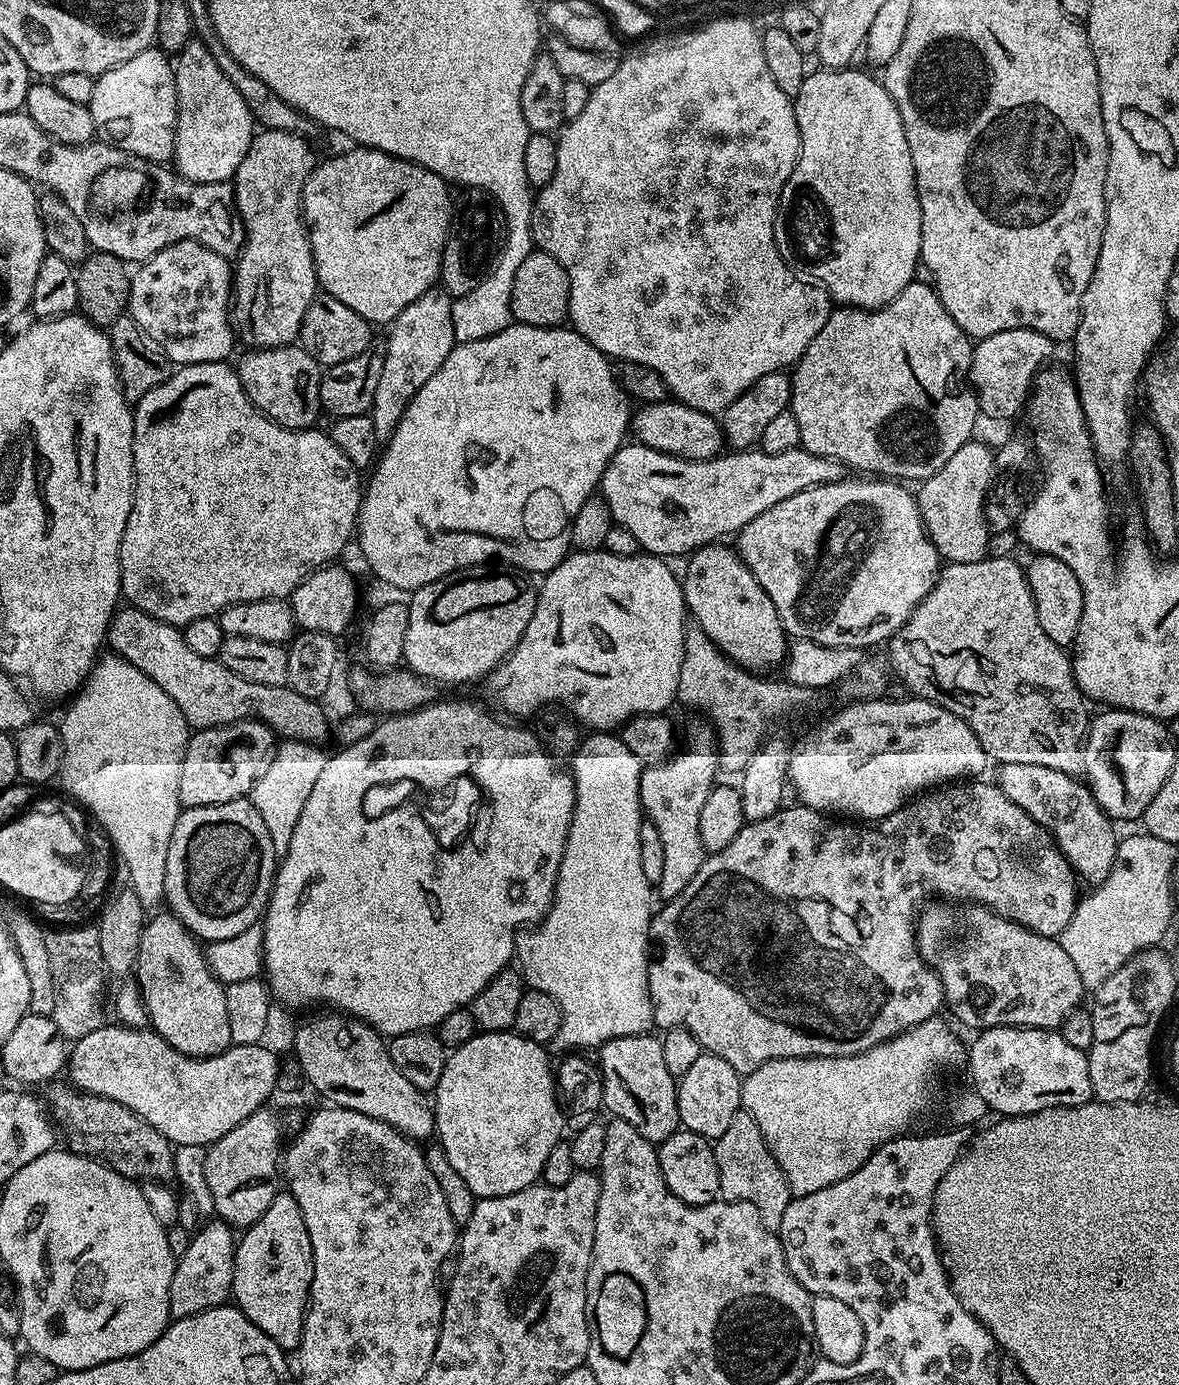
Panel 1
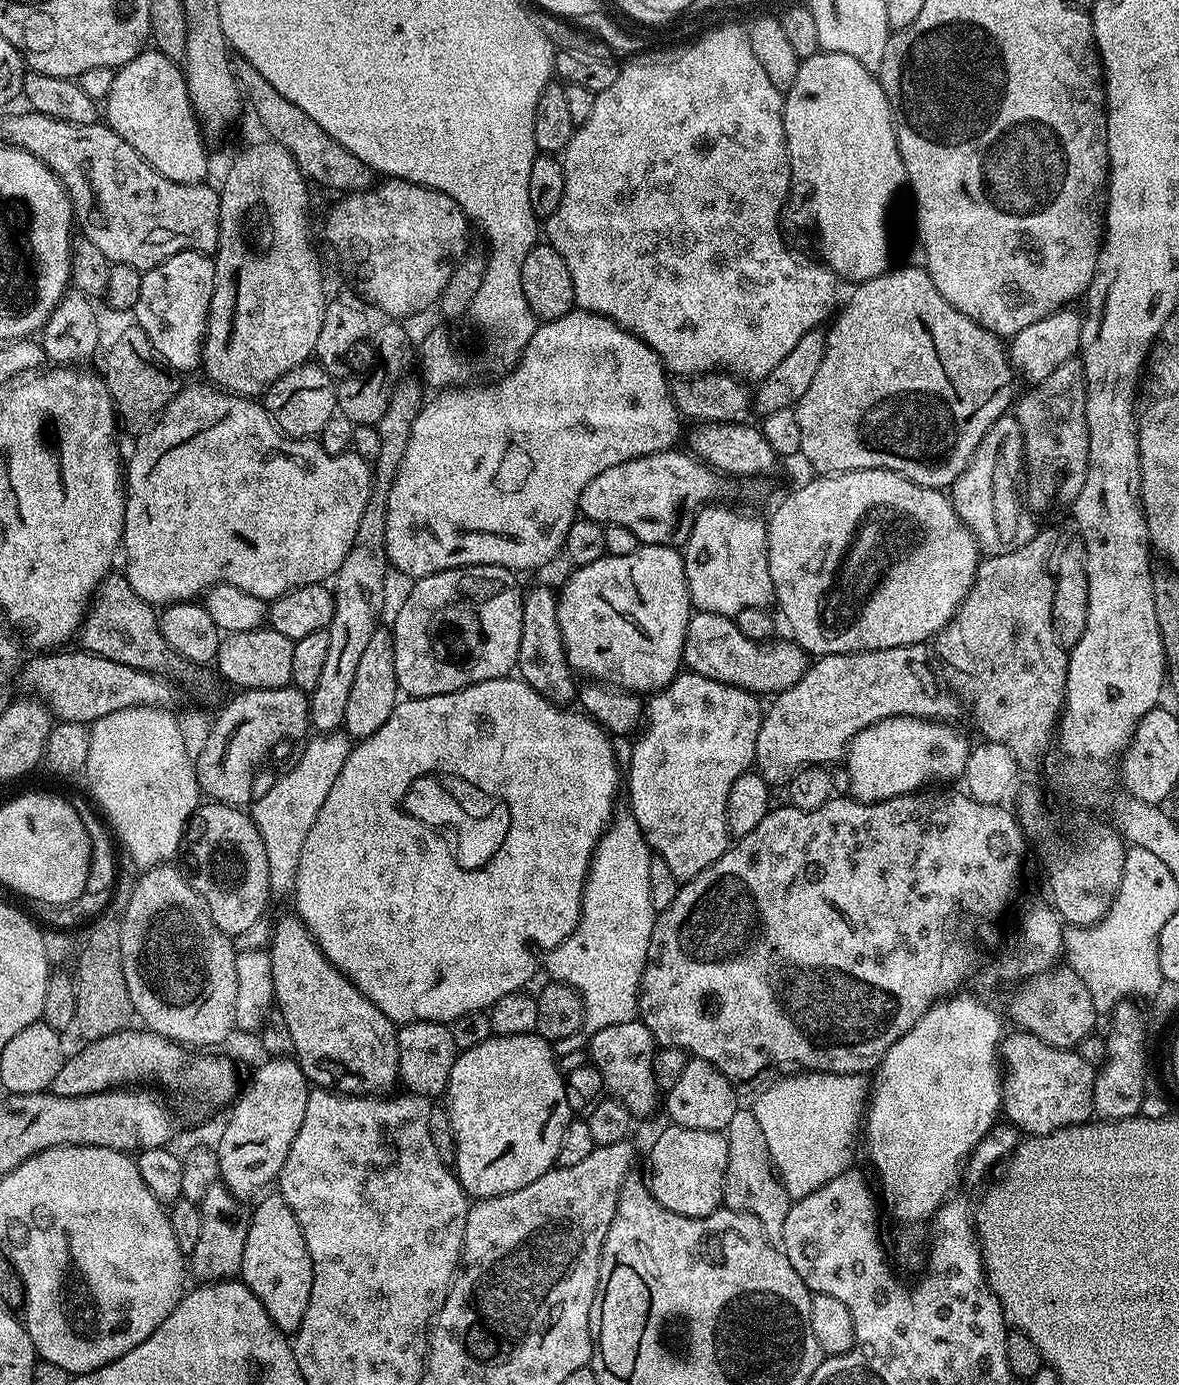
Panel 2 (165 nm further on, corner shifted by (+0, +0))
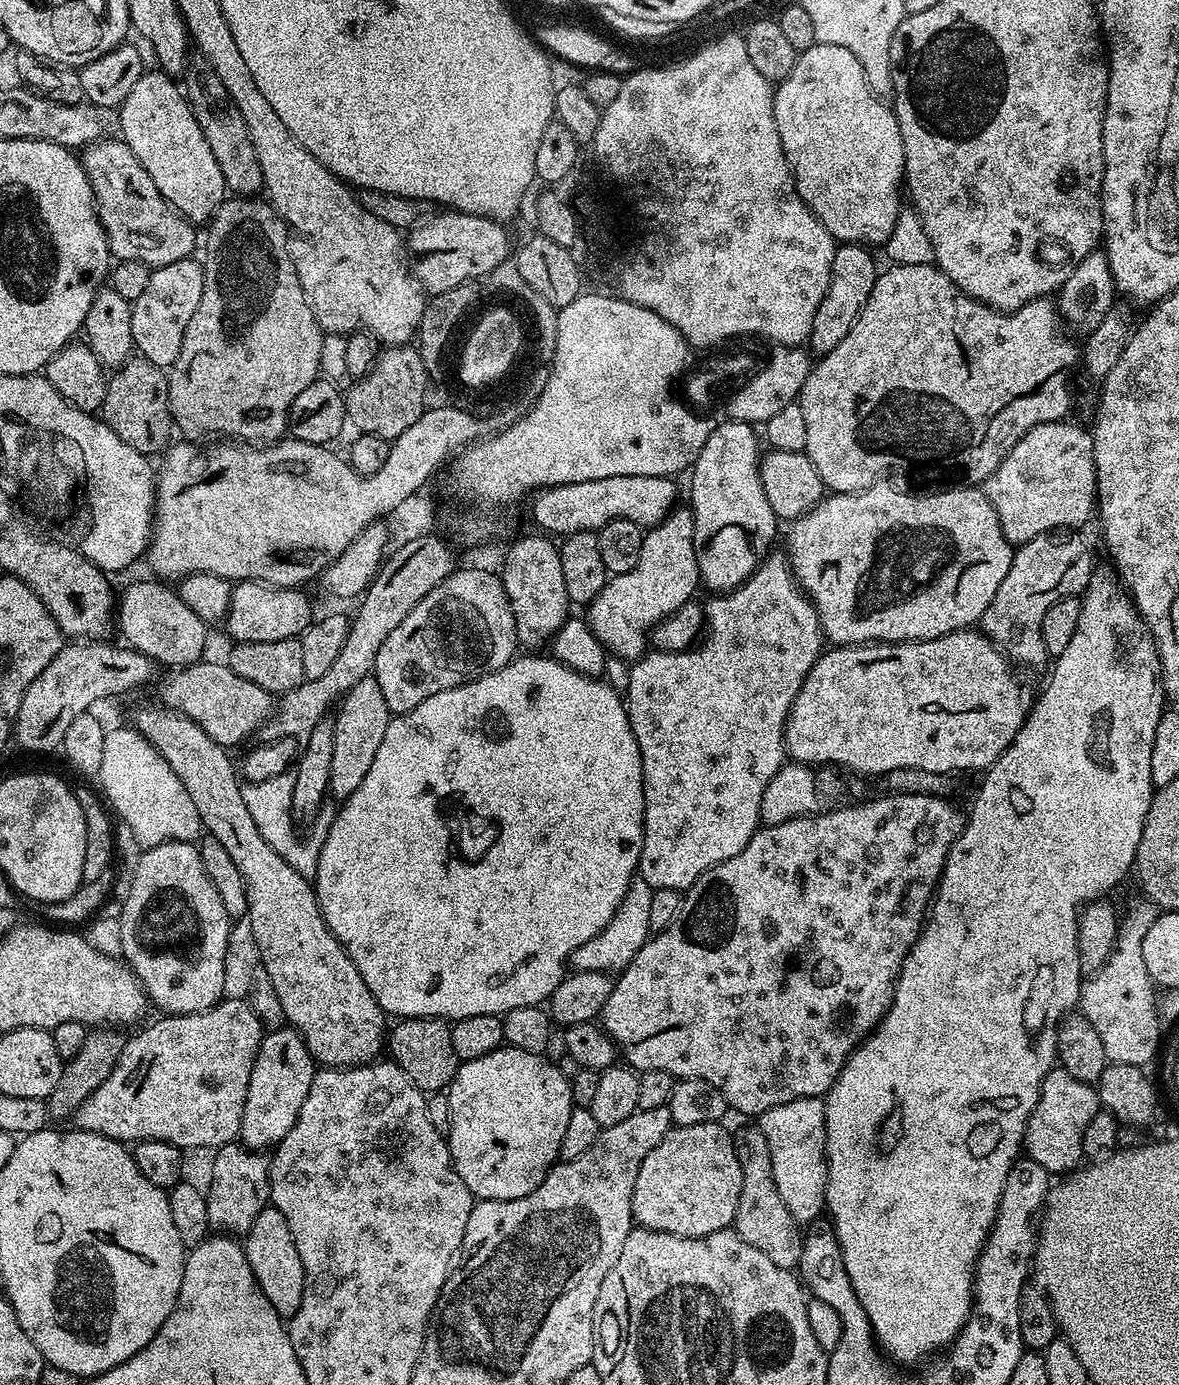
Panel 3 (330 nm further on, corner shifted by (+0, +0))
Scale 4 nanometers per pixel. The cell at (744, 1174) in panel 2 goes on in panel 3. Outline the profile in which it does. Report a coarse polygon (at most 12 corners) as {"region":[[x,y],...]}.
{"region":[[763,1128],[732,1141],[742,1166],[734,1230],[795,1269],[802,1232],[786,1210]]}

